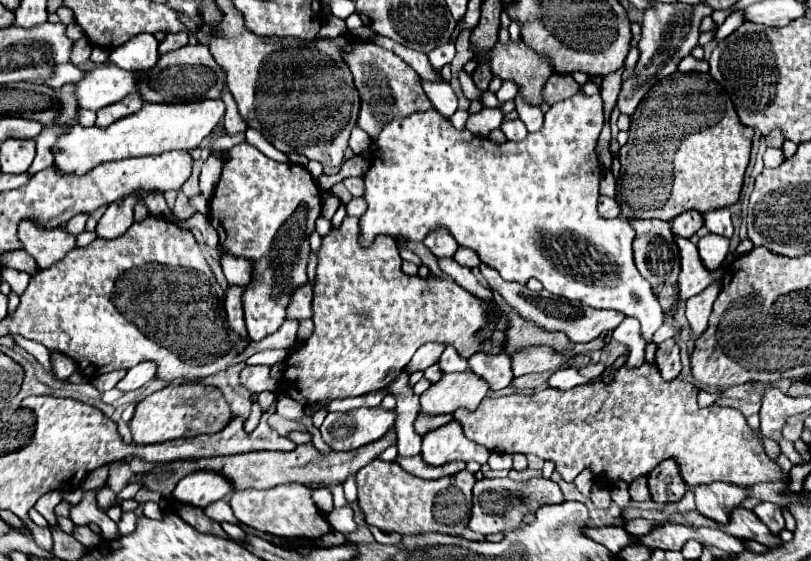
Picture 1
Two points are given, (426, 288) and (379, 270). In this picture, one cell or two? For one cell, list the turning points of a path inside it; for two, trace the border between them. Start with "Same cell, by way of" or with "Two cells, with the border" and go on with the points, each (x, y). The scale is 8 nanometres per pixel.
Same cell, by way of (416, 288), (385, 296), (377, 271)

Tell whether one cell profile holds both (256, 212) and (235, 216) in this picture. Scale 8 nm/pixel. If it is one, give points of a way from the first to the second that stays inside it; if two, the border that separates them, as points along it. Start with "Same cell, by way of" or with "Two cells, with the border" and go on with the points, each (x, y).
Same cell, by way of (245, 212)

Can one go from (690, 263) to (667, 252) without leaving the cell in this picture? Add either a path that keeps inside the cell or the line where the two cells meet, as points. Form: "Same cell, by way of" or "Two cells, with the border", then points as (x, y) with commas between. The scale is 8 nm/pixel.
Two cells, with the border (667, 314), (677, 302), (679, 294), (678, 276), (681, 272), (680, 253), (675, 243), (674, 235)

